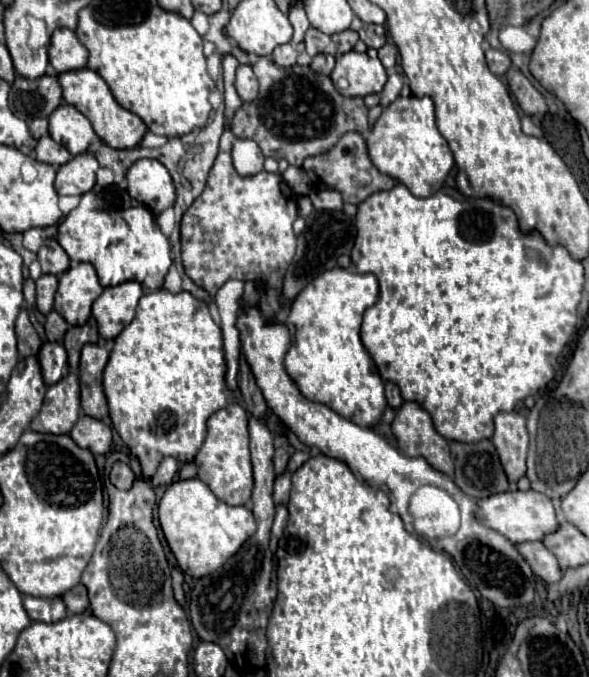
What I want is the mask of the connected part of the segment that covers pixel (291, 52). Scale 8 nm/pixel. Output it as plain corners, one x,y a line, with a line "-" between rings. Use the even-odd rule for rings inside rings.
285,43
275,47
275,51
271,53
271,59
281,67
293,67
297,63
297,51
291,43

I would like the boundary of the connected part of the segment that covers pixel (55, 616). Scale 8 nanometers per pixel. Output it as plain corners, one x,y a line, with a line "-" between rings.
25,595
23,597
23,605
25,605
25,611
31,617
31,621
53,623
53,621
61,621
67,615
65,605
63,605
63,601
59,597
43,599
43,597

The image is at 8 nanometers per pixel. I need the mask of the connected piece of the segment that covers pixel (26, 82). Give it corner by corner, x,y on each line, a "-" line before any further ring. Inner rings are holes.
43,75
37,79
17,77
11,85
9,107
11,111
31,123
35,117
49,117
63,101
57,75

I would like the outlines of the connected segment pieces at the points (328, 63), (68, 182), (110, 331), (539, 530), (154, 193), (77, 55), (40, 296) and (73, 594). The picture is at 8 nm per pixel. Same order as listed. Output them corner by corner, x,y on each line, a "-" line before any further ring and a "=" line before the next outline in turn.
325,53
315,55
313,61
311,61
311,69
317,71
317,73
321,73
321,75
329,75
333,71
333,67
335,67
335,57
325,55
=
81,153
75,155
67,165
61,165
57,169
55,189
59,195
83,195
93,189
95,185
95,173
99,169
97,159
93,153
=
125,281
121,285
107,287
93,303
93,317
97,319
99,335
105,339
115,339
123,327
133,321
141,295
143,289
137,281
=
507,491
507,493
495,493
495,497
487,497
483,501
477,501
477,517
487,525
489,529
495,529
503,537
507,537
511,543
523,543
523,541
541,541
543,535
555,531
559,527
553,503
547,495
529,491
=
139,159
127,171
129,195
151,209
153,215
159,215
175,203
175,185
167,167
157,159
=
55,29
49,45
49,63
57,75
77,71
87,65
87,49
71,29
=
41,275
35,285
37,285
37,309
47,315
53,309
53,297
57,291
57,277
55,275
=
81,583
75,585
73,589
69,589
67,593
63,593
61,599
65,601
65,605
67,605
67,609
69,609
71,613
83,613
83,611
89,609
87,589
85,589
85,585
81,585

